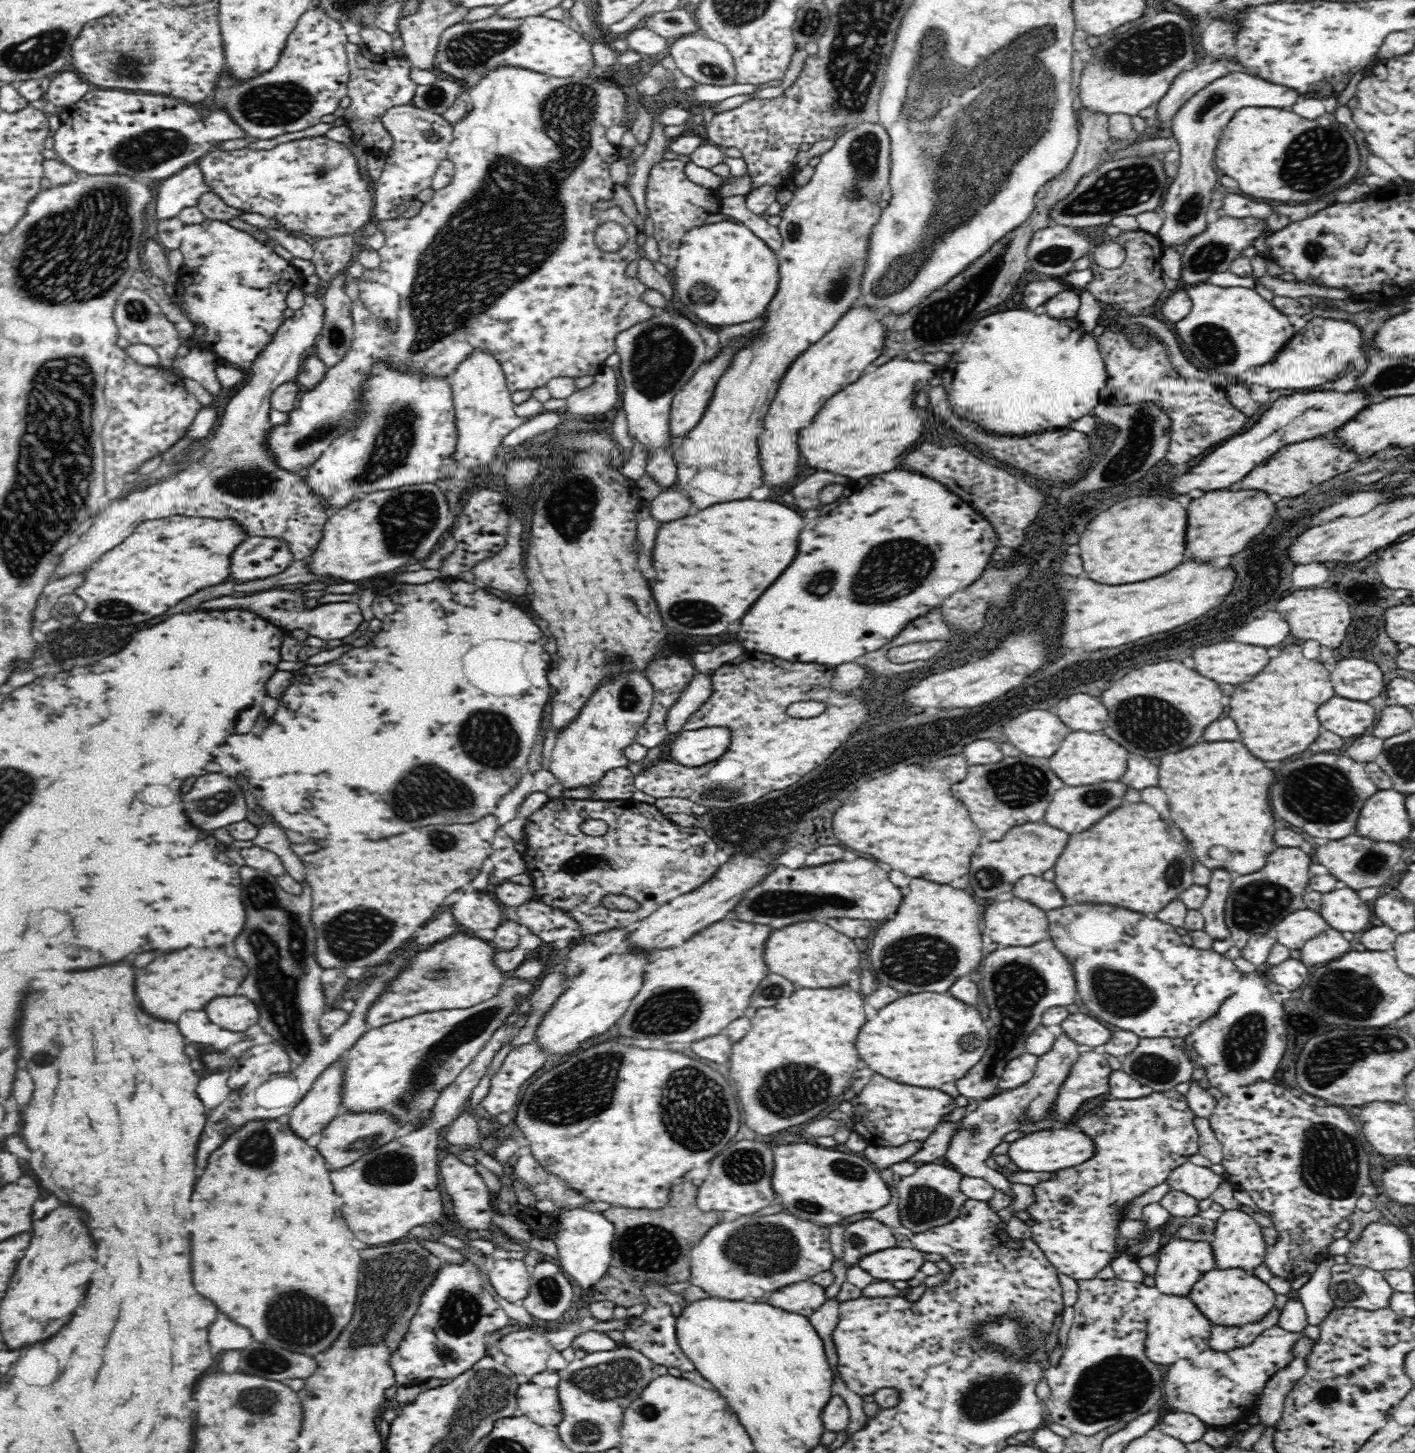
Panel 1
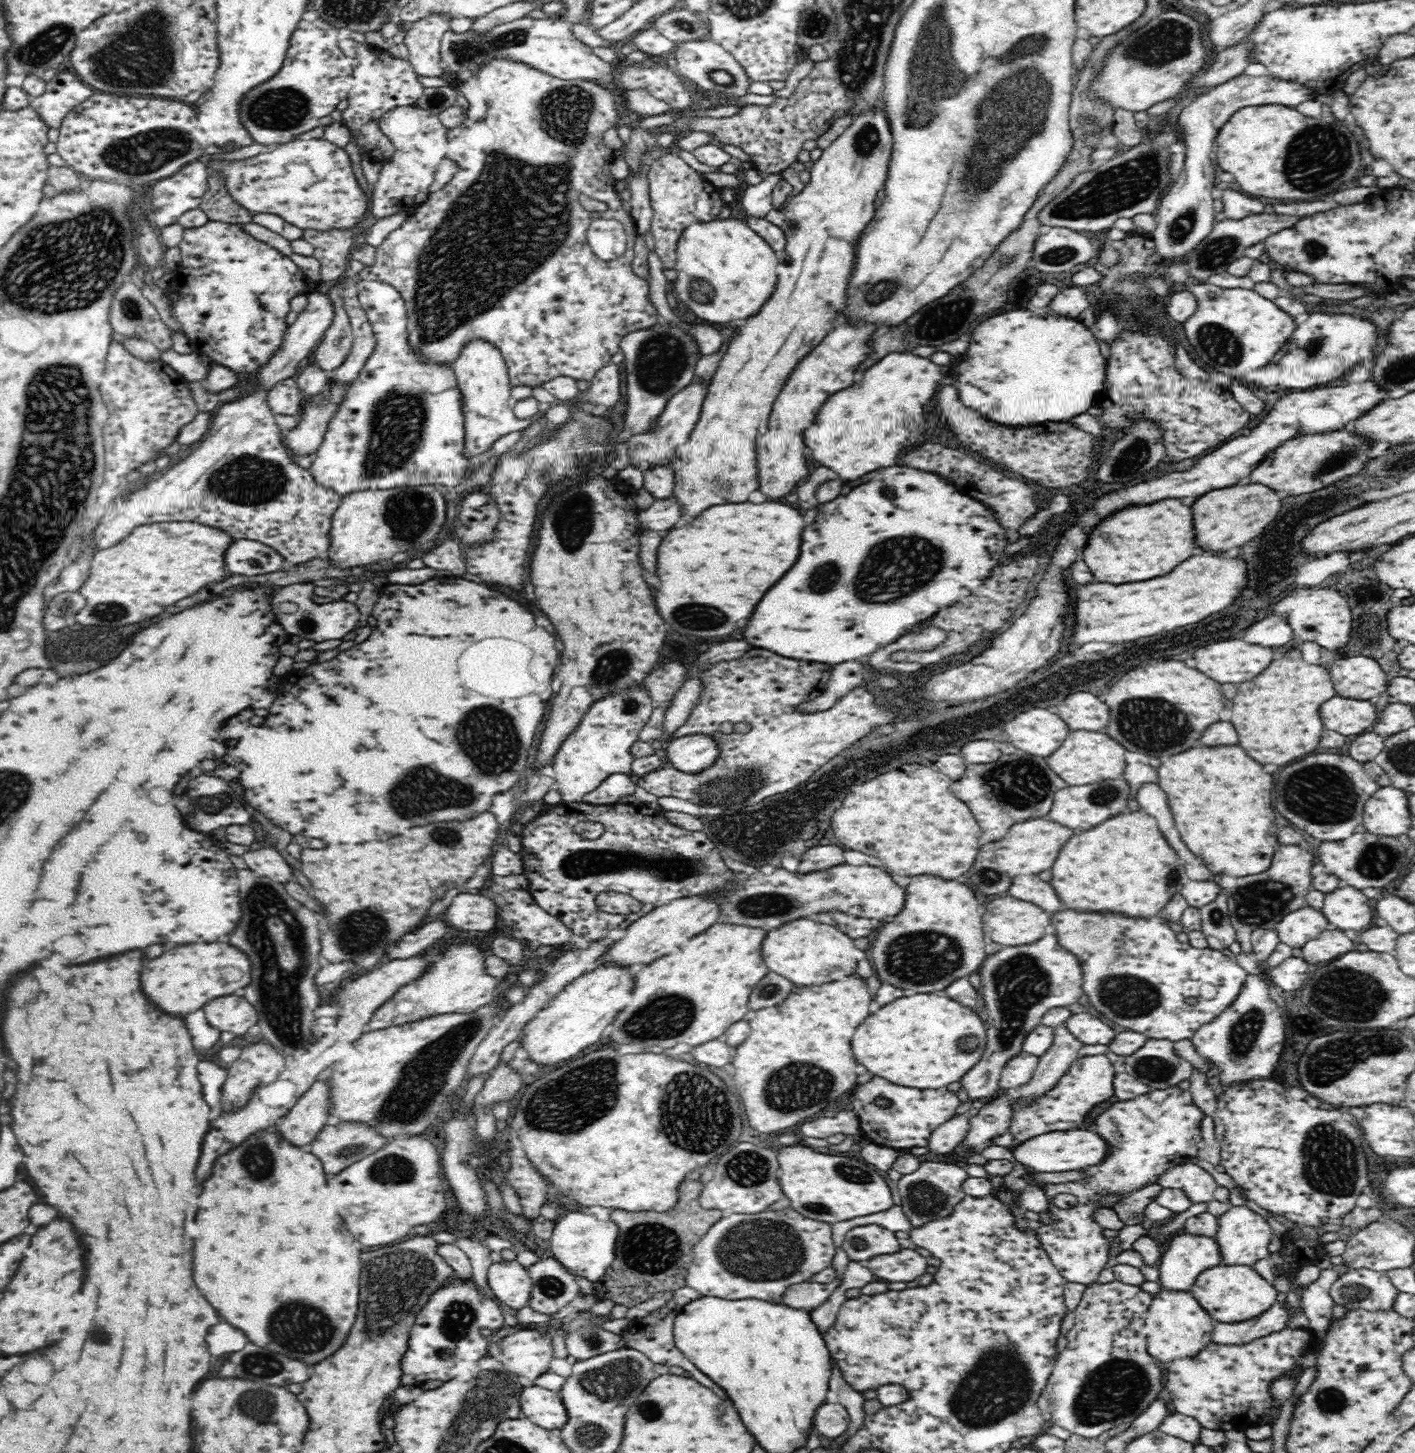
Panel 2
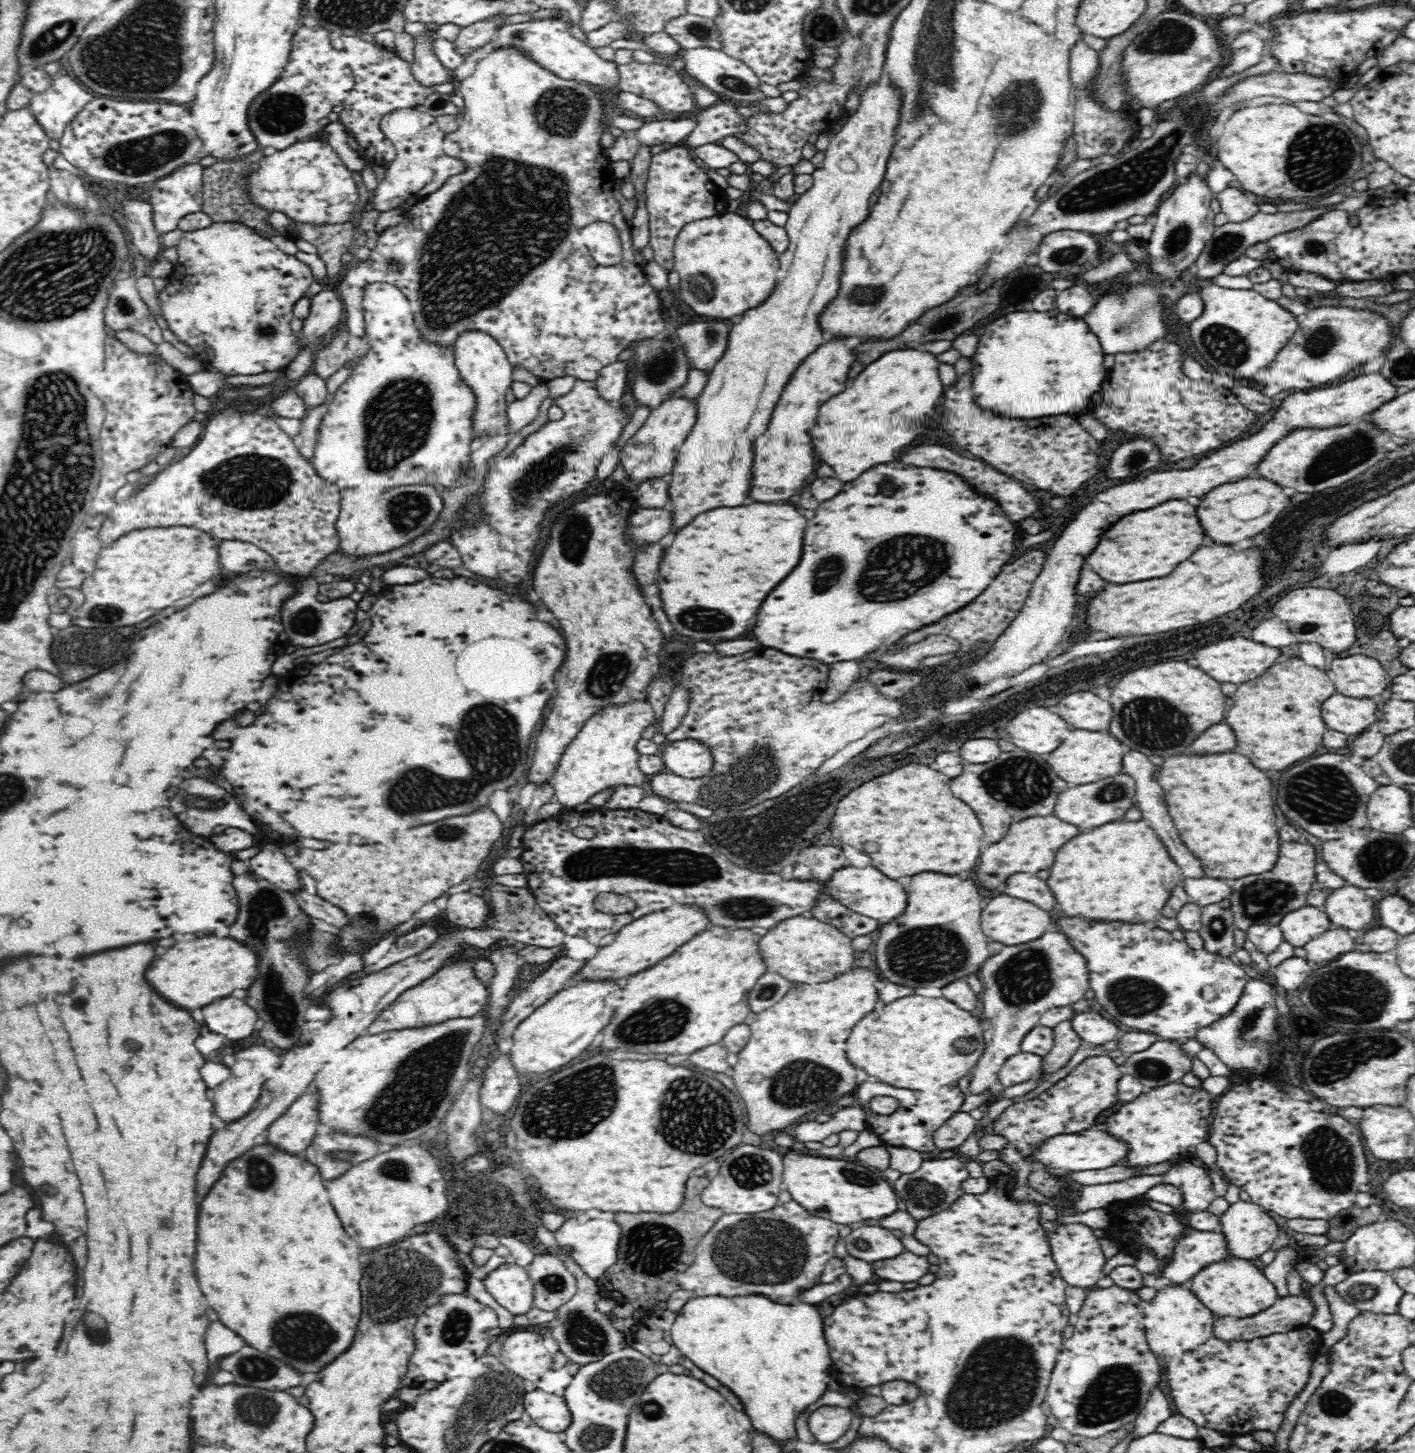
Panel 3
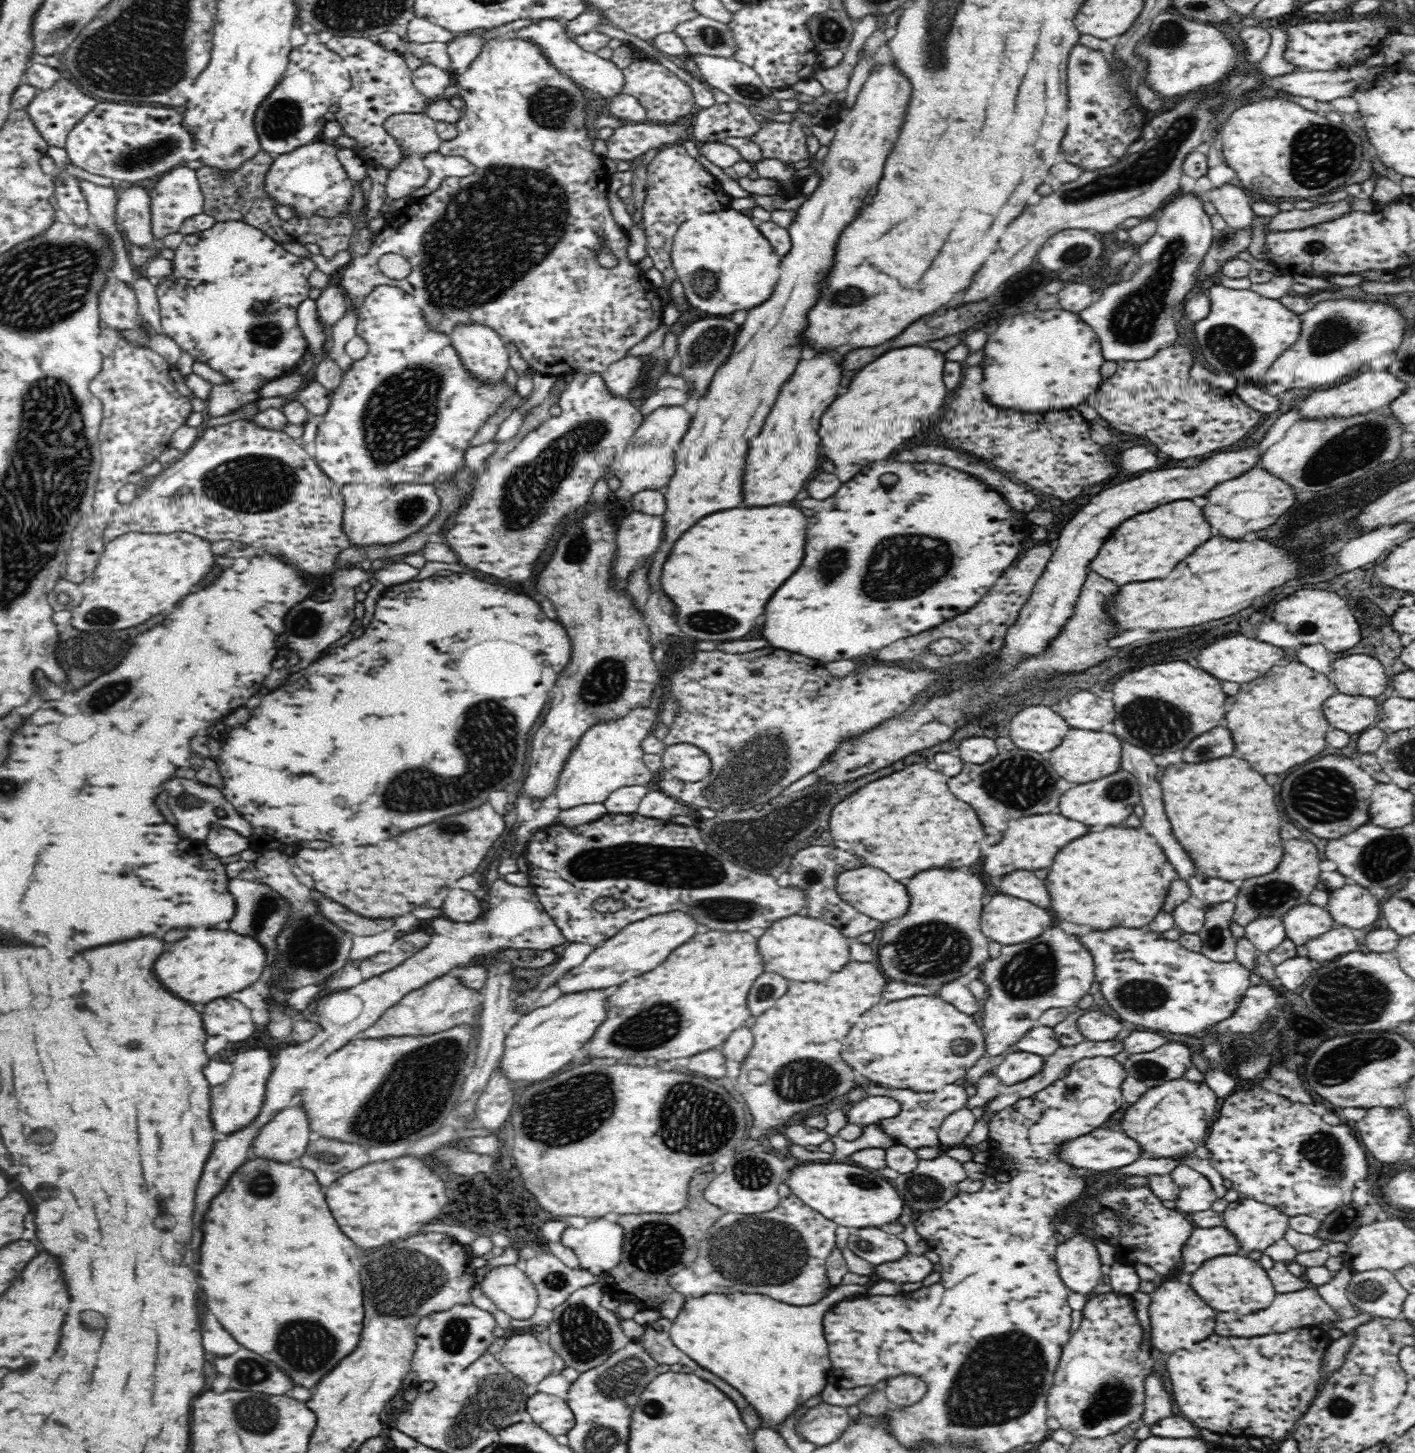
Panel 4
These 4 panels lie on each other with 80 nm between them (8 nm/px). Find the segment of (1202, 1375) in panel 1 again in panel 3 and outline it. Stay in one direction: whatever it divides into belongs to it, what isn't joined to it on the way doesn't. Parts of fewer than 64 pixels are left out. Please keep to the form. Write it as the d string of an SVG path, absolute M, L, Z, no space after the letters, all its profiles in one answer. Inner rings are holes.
M1305 1326L1249 1341L1224 1342L1212 1337L1198 1351L1170 1358L1163 1371L1178 1414L1193 1420L1198 1427L1211 1428L1229 1436L1251 1434L1254 1430L1276 1432L1282 1424L1286 1404L1306 1384L1322 1344L1322 1335L1319 1330Z

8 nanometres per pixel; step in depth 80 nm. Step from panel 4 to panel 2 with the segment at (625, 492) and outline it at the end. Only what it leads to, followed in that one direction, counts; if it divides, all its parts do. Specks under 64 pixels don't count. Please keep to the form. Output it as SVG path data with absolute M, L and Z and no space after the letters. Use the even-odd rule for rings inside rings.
M694 378L681 392L672 396L662 414L657 418L657 425L653 431L643 435L631 436L626 444L632 455L631 462L640 466L644 471L654 464L669 464L674 456L674 448L677 444L683 444L688 440L694 430L702 412L704 399L708 396L709 382L711 378Z

